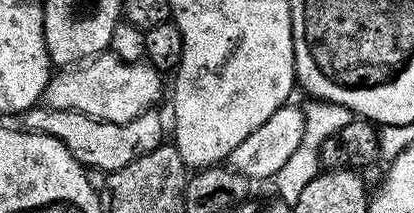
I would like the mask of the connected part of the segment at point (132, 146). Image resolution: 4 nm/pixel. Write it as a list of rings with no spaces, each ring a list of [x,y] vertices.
[[[36,105],[26,112],[26,130],[40,131],[46,135],[57,137],[77,157],[77,161],[88,169],[110,173],[129,165],[137,157],[149,153],[160,146],[163,139],[163,123],[159,120],[158,110],[152,109],[133,117],[133,121],[124,123],[101,123],[85,113],[53,109],[46,105]]]

